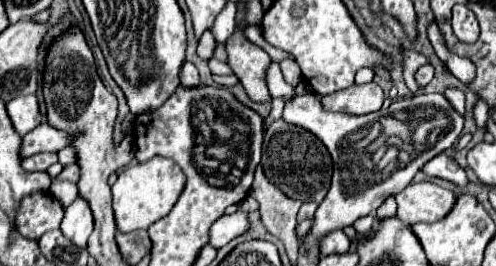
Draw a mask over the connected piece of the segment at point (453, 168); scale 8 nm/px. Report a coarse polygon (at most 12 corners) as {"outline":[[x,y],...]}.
{"outline":[[436,155],[422,167],[428,177],[468,187],[466,171],[448,155]]}

